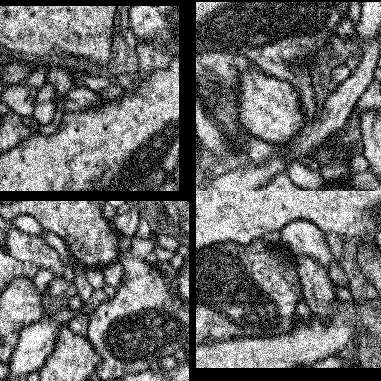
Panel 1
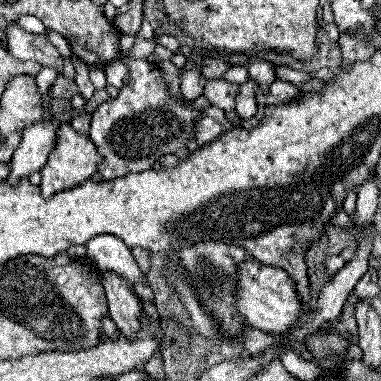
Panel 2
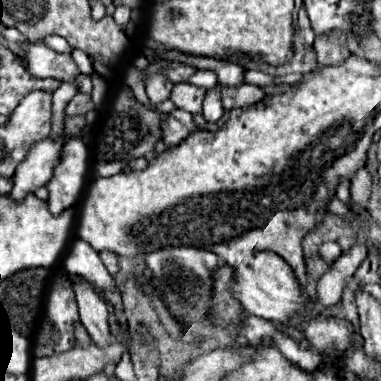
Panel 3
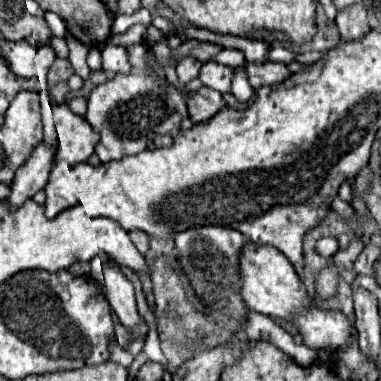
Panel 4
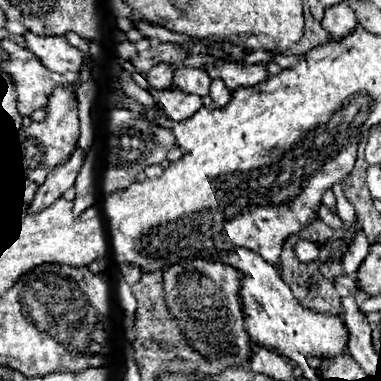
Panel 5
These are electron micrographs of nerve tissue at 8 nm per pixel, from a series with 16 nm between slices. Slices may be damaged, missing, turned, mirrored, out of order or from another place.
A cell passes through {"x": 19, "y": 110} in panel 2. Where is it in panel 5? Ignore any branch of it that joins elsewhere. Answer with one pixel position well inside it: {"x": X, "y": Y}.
{"x": 46, "y": 146}

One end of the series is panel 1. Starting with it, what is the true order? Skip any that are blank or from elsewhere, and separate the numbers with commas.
1, 2, 3, 4, 5

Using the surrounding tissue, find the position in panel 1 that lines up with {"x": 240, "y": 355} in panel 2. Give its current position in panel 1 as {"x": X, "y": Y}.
{"x": 245, "y": 166}

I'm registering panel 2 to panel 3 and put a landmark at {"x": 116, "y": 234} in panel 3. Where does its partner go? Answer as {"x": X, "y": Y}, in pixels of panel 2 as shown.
{"x": 149, "y": 231}

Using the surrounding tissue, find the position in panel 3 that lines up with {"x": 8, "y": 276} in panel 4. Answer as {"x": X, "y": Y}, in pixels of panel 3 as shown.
{"x": 10, "y": 272}

